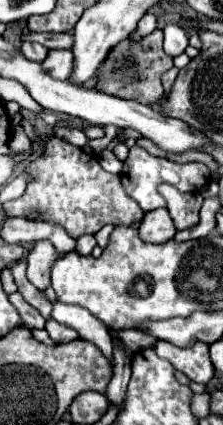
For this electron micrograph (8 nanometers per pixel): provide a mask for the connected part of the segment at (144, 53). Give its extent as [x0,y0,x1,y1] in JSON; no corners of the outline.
[96,29,172,107]

